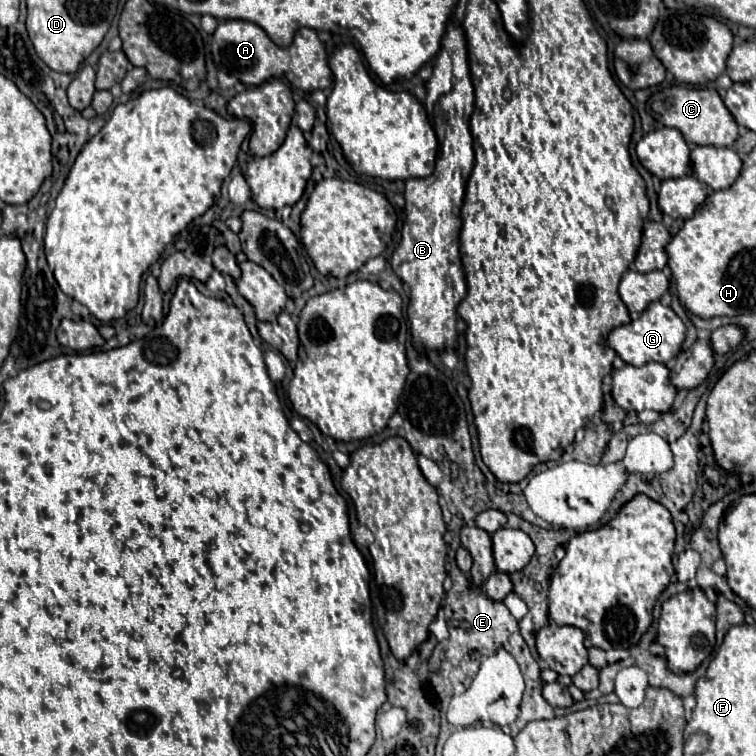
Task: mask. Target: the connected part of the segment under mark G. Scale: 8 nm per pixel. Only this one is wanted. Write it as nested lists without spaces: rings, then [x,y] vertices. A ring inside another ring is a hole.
[[[655,301],[655,303],[651,303],[647,307],[647,311],[639,319],[631,321],[631,323],[627,323],[623,327],[613,329],[609,333],[609,337],[607,337],[607,345],[611,349],[615,349],[617,355],[625,363],[635,365],[635,367],[641,367],[641,365],[651,363],[651,361],[669,363],[671,359],[675,359],[679,355],[679,351],[681,351],[681,345],[685,341],[685,335],[687,335],[687,327],[679,319],[679,315],[671,307],[665,307],[659,301]]]

